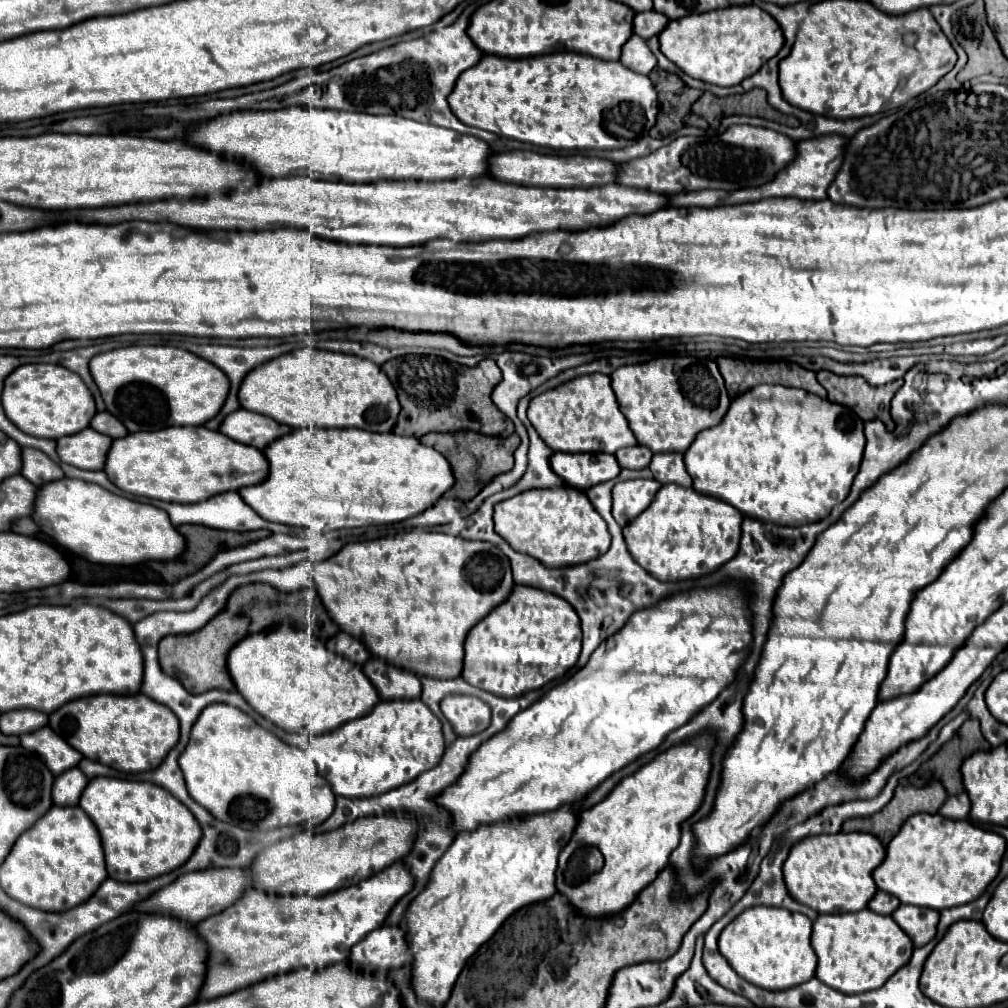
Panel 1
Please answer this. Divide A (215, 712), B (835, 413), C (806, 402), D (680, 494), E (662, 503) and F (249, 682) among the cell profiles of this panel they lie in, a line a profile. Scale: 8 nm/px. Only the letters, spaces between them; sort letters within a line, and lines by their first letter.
A
B C
D E
F

